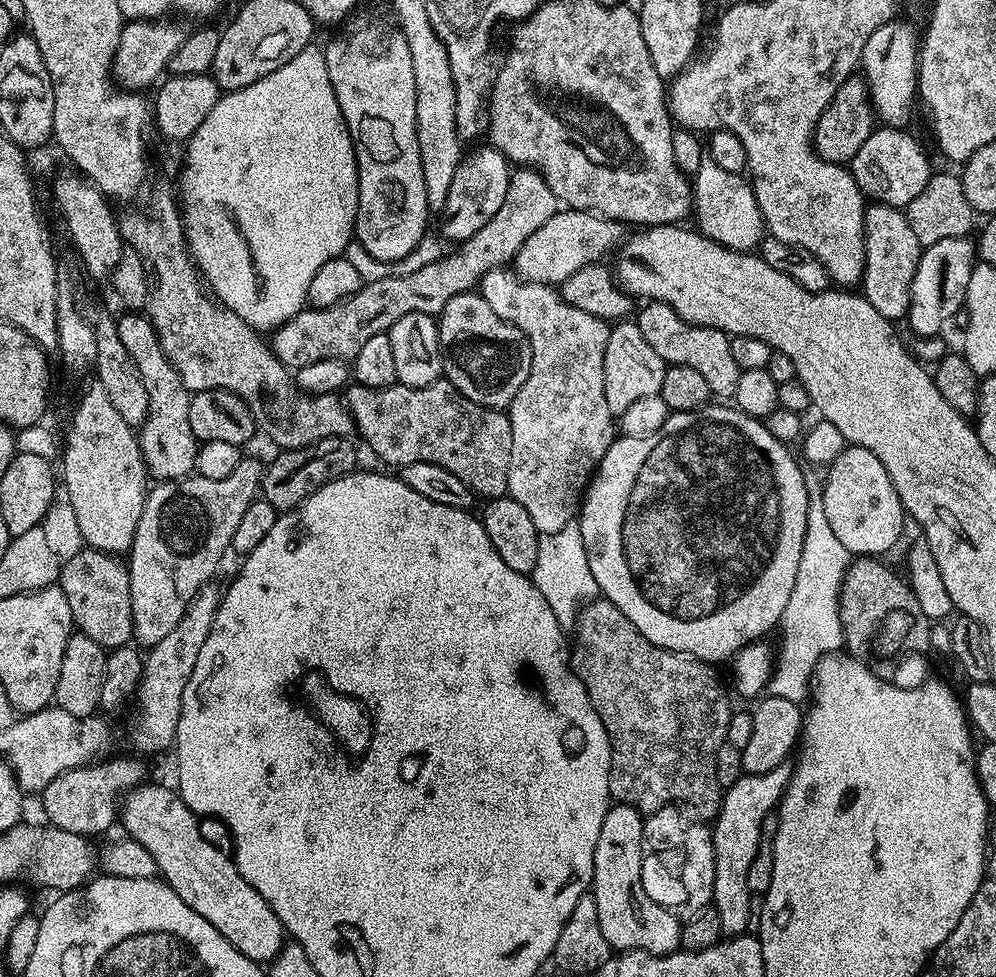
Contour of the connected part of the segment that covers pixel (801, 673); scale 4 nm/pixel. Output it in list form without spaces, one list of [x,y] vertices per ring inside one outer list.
[[[814,468],[805,469],[804,485],[807,494],[806,538],[803,540],[802,557],[799,559],[794,587],[778,625],[780,631],[782,630],[781,644],[776,650],[772,679],[768,687],[769,695],[787,698],[799,704],[809,697],[817,662],[843,647],[840,590],[848,565],[852,561],[851,553],[835,536],[830,522],[827,521],[823,473]]]

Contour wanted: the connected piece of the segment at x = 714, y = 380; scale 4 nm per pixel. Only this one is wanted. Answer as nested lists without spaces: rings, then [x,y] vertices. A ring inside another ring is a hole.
[[[649,300],[643,306],[645,308],[641,312],[639,309],[635,313],[634,323],[638,330],[642,330],[642,338],[646,338],[658,358],[662,358],[665,365],[681,364],[698,370],[698,374],[706,378],[706,386],[710,386],[713,397],[731,398],[734,390],[738,390],[741,370],[738,362],[734,362],[734,353],[730,350],[732,341],[728,333],[686,322],[669,304],[661,300]]]

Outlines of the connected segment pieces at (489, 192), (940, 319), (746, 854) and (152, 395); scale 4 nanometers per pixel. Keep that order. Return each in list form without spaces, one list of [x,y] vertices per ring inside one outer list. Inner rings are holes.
[[[485,146],[474,149],[469,156],[467,153],[454,174],[454,182],[450,182],[446,206],[443,212],[439,213],[439,235],[445,241],[448,239],[463,242],[478,234],[478,230],[482,230],[482,226],[486,226],[486,222],[490,222],[490,218],[494,218],[494,213],[501,208],[502,198],[506,198],[509,175],[510,161],[497,148]]]
[[[968,236],[958,238],[946,238],[940,244],[929,244],[921,251],[918,270],[914,270],[914,282],[910,286],[910,306],[906,324],[909,324],[917,333],[917,337],[940,336],[943,333],[944,323],[963,309],[966,304],[966,290],[970,286],[970,274],[978,263],[978,248],[975,243],[971,244]]]
[[[785,762],[774,766],[766,774],[740,776],[734,786],[725,789],[720,809],[711,827],[714,846],[714,890],[711,907],[718,910],[720,931],[725,937],[743,936],[749,931],[748,923],[754,920],[754,894],[746,886],[750,863],[757,853],[762,834],[762,822],[768,812],[773,811],[784,797],[792,777],[793,765]]]
[[[124,314],[116,320],[118,338],[138,366],[138,374],[146,386],[148,416],[138,428],[140,452],[144,455],[144,466],[157,481],[183,480],[193,475],[196,467],[198,441],[194,430],[190,430],[190,402],[188,388],[178,378],[178,370],[166,358],[152,321],[144,314]]]

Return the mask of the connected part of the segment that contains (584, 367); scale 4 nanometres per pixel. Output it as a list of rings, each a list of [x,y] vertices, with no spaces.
[[[507,267],[494,268],[484,275],[478,285],[478,295],[498,318],[518,326],[532,347],[530,374],[506,409],[512,431],[508,495],[522,502],[541,534],[554,534],[554,530],[562,530],[562,526],[577,515],[582,497],[614,439],[614,413],[606,406],[604,389],[604,359],[610,324],[570,306],[553,285],[521,280]]]

